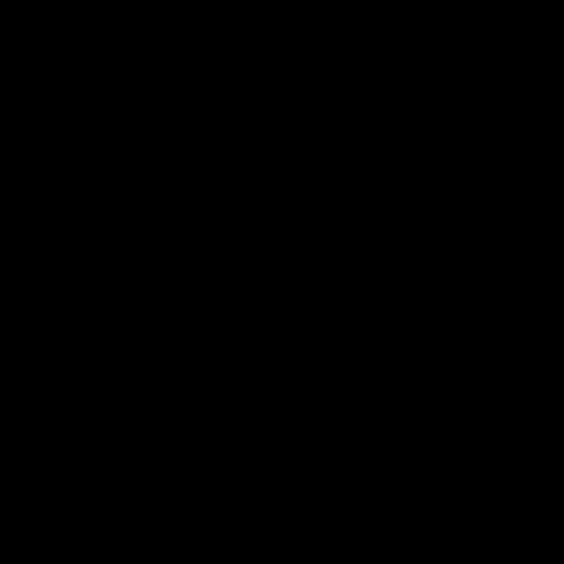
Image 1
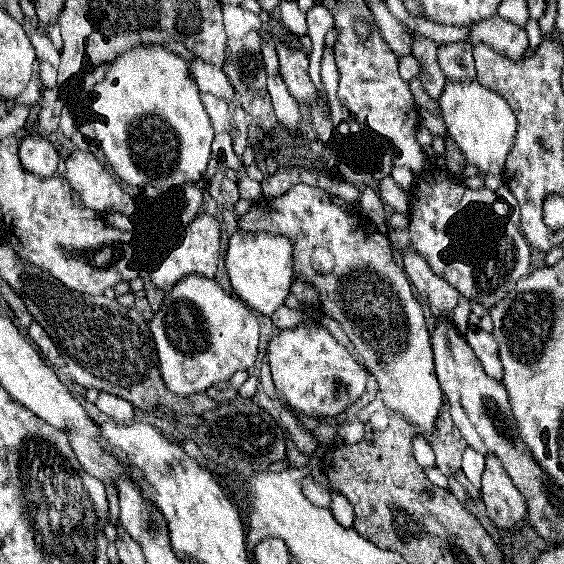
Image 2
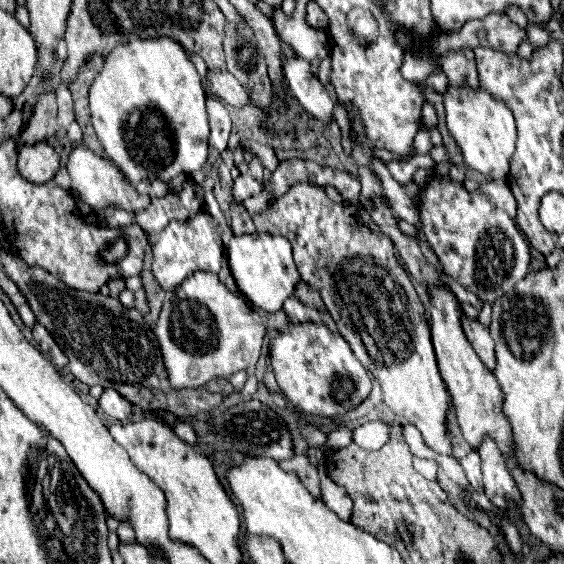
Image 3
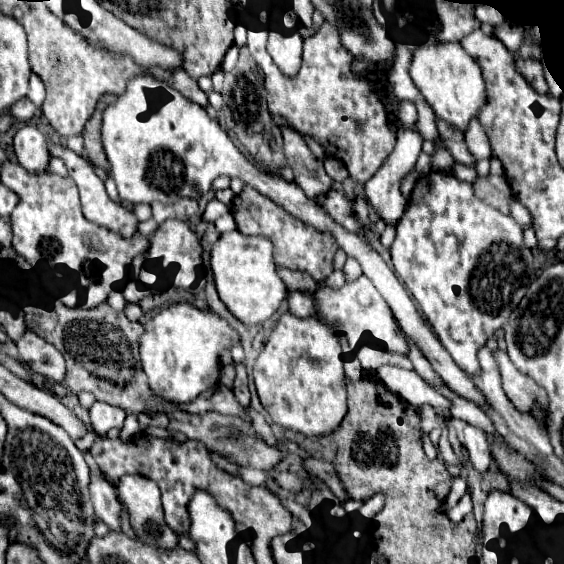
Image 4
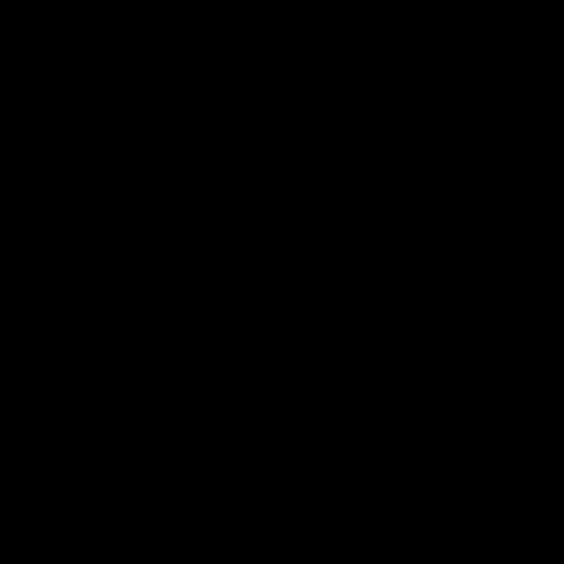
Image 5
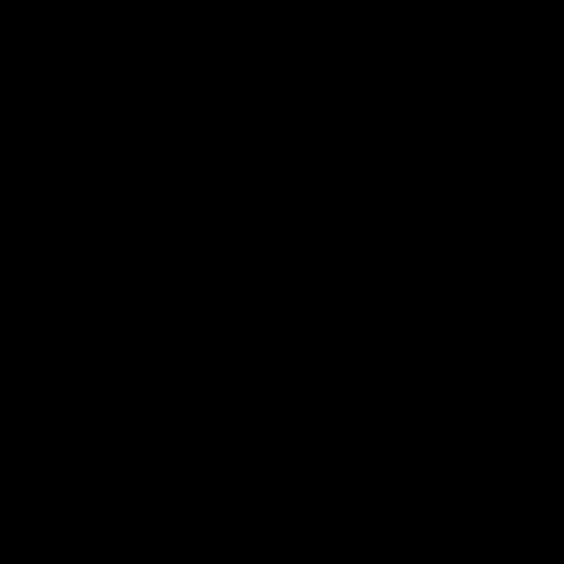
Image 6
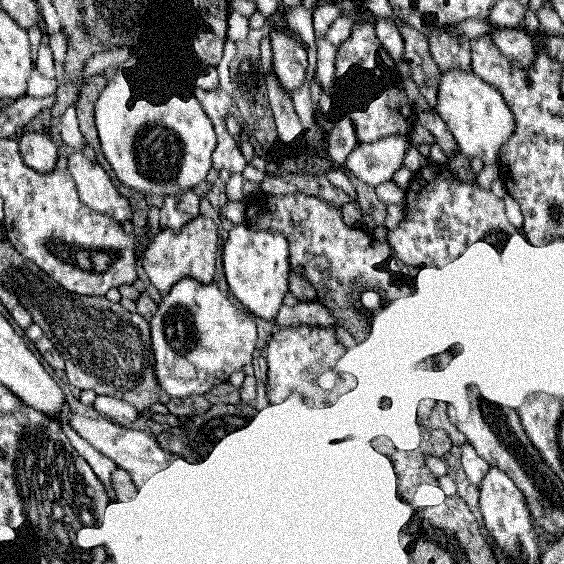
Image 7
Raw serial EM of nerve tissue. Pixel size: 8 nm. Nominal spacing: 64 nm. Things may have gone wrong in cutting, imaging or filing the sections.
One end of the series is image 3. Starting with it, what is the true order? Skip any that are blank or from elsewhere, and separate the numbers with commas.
3, 2, 7, 4

